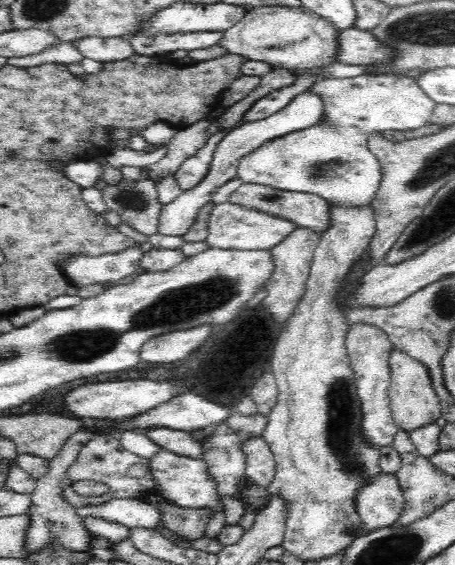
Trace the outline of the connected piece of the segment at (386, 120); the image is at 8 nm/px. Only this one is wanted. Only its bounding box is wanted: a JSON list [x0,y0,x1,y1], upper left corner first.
[238,74,436,207]

